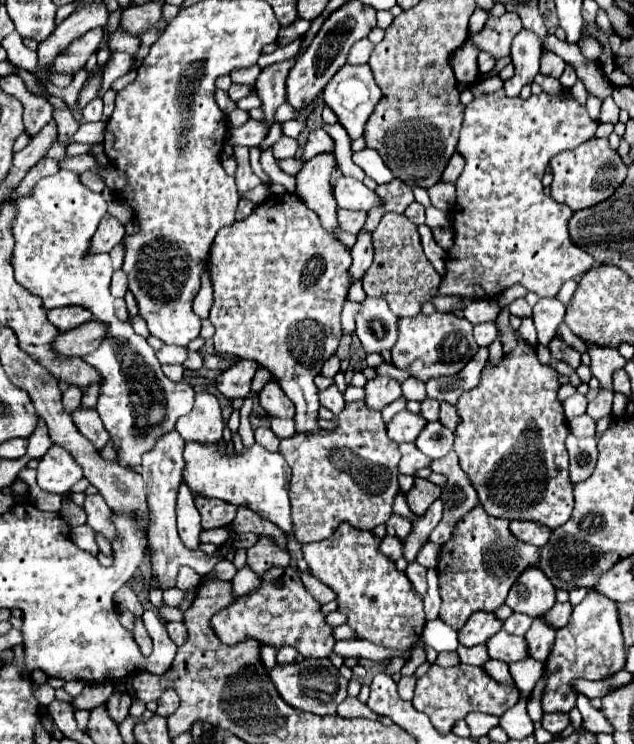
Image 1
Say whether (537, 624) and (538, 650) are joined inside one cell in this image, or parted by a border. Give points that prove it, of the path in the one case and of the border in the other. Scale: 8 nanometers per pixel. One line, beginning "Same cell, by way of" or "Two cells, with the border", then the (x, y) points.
Same cell, by way of (543, 649)

